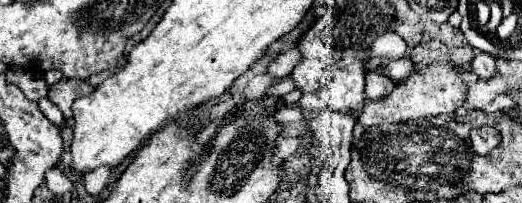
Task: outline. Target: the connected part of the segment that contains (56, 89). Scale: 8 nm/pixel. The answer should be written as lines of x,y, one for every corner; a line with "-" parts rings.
61,79
49,87
47,99
61,109
67,125
71,125
71,103
77,97
83,97
89,93
93,93
93,87
87,81
83,81
83,79

